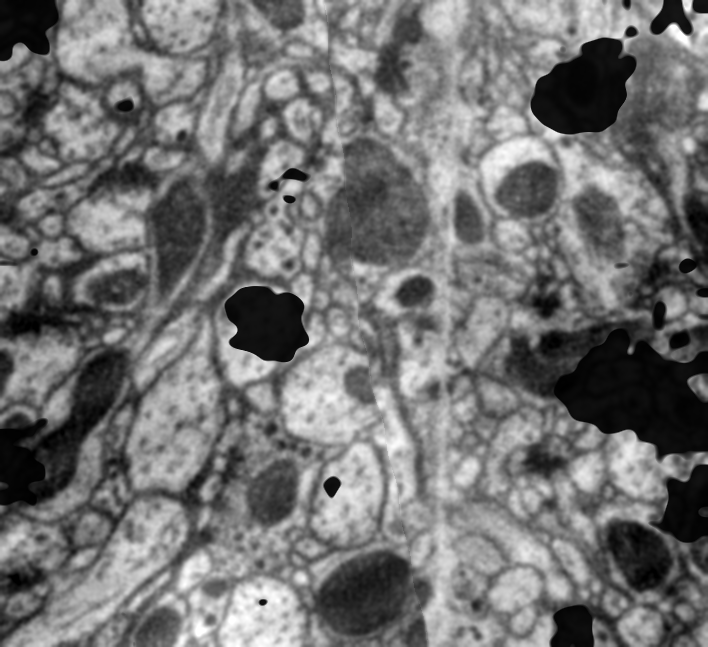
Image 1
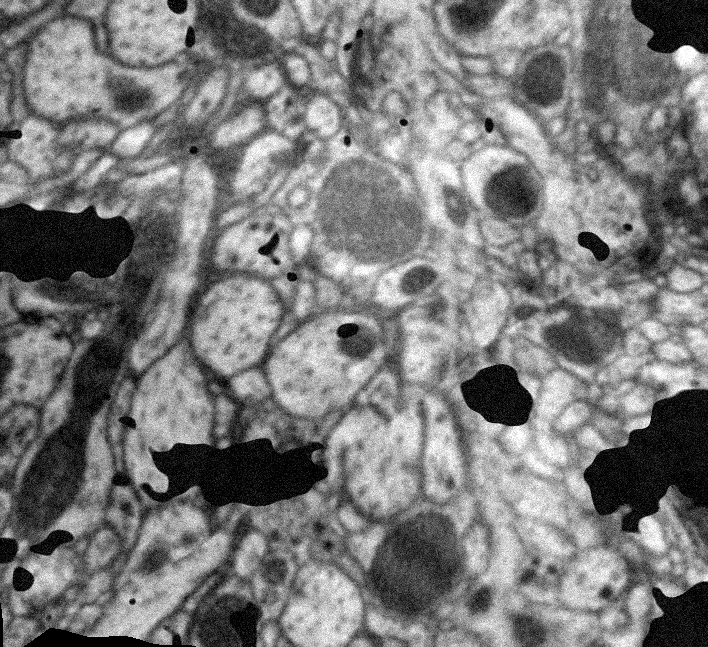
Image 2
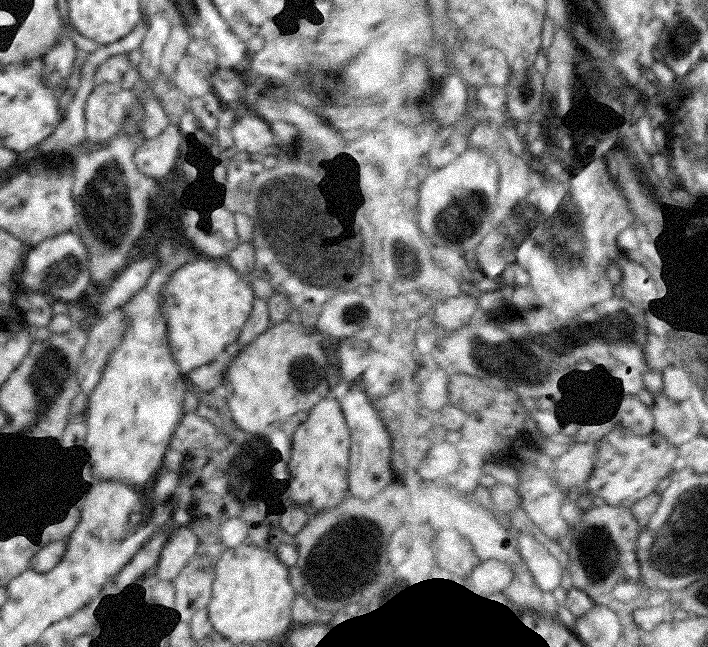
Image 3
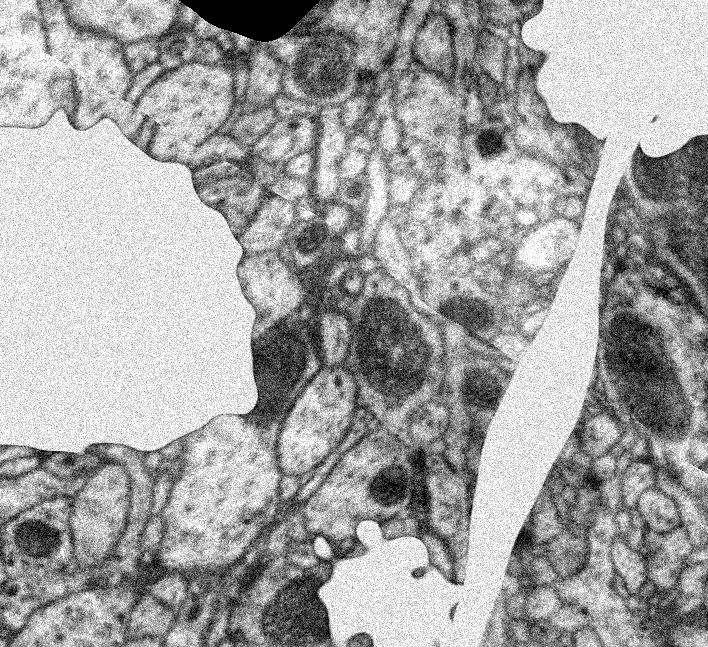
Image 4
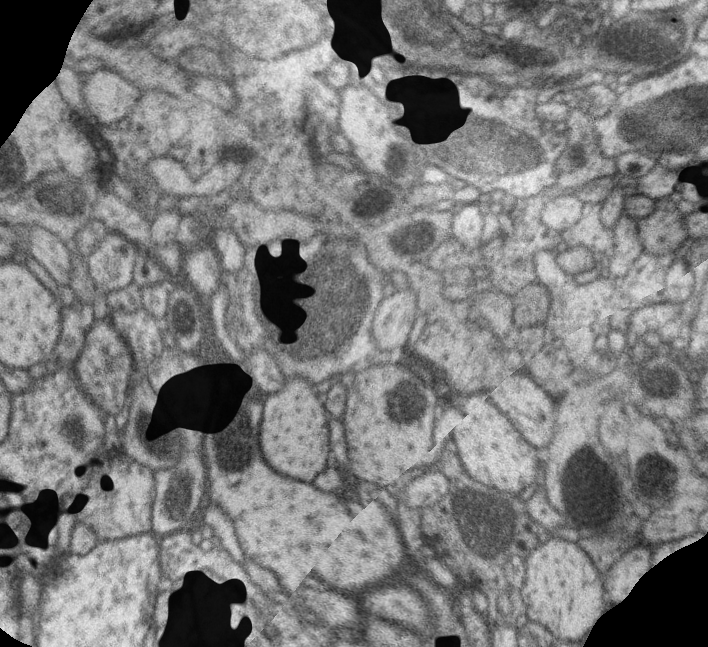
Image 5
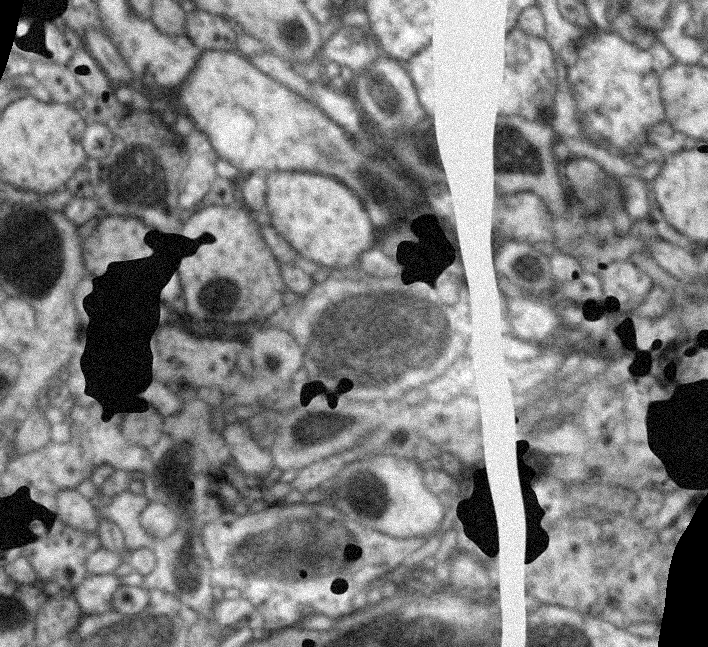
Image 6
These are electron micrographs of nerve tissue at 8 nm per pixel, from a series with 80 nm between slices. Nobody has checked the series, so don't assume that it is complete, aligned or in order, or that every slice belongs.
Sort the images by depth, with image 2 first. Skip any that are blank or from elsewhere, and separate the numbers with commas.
2, 1, 3, 6, 5, 4

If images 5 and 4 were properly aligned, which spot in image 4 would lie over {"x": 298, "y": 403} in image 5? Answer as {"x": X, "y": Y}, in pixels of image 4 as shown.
{"x": 334, "y": 405}

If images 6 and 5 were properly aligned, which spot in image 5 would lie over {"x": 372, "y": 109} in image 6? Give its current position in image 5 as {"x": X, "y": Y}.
{"x": 194, "y": 504}

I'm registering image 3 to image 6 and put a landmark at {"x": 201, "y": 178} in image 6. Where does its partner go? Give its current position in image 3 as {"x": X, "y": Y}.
{"x": 210, "y": 432}

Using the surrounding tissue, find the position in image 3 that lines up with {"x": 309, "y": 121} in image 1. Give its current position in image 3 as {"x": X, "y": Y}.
{"x": 220, "y": 122}

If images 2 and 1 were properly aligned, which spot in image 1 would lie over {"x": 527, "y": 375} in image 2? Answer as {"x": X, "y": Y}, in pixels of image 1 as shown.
{"x": 485, "y": 415}

